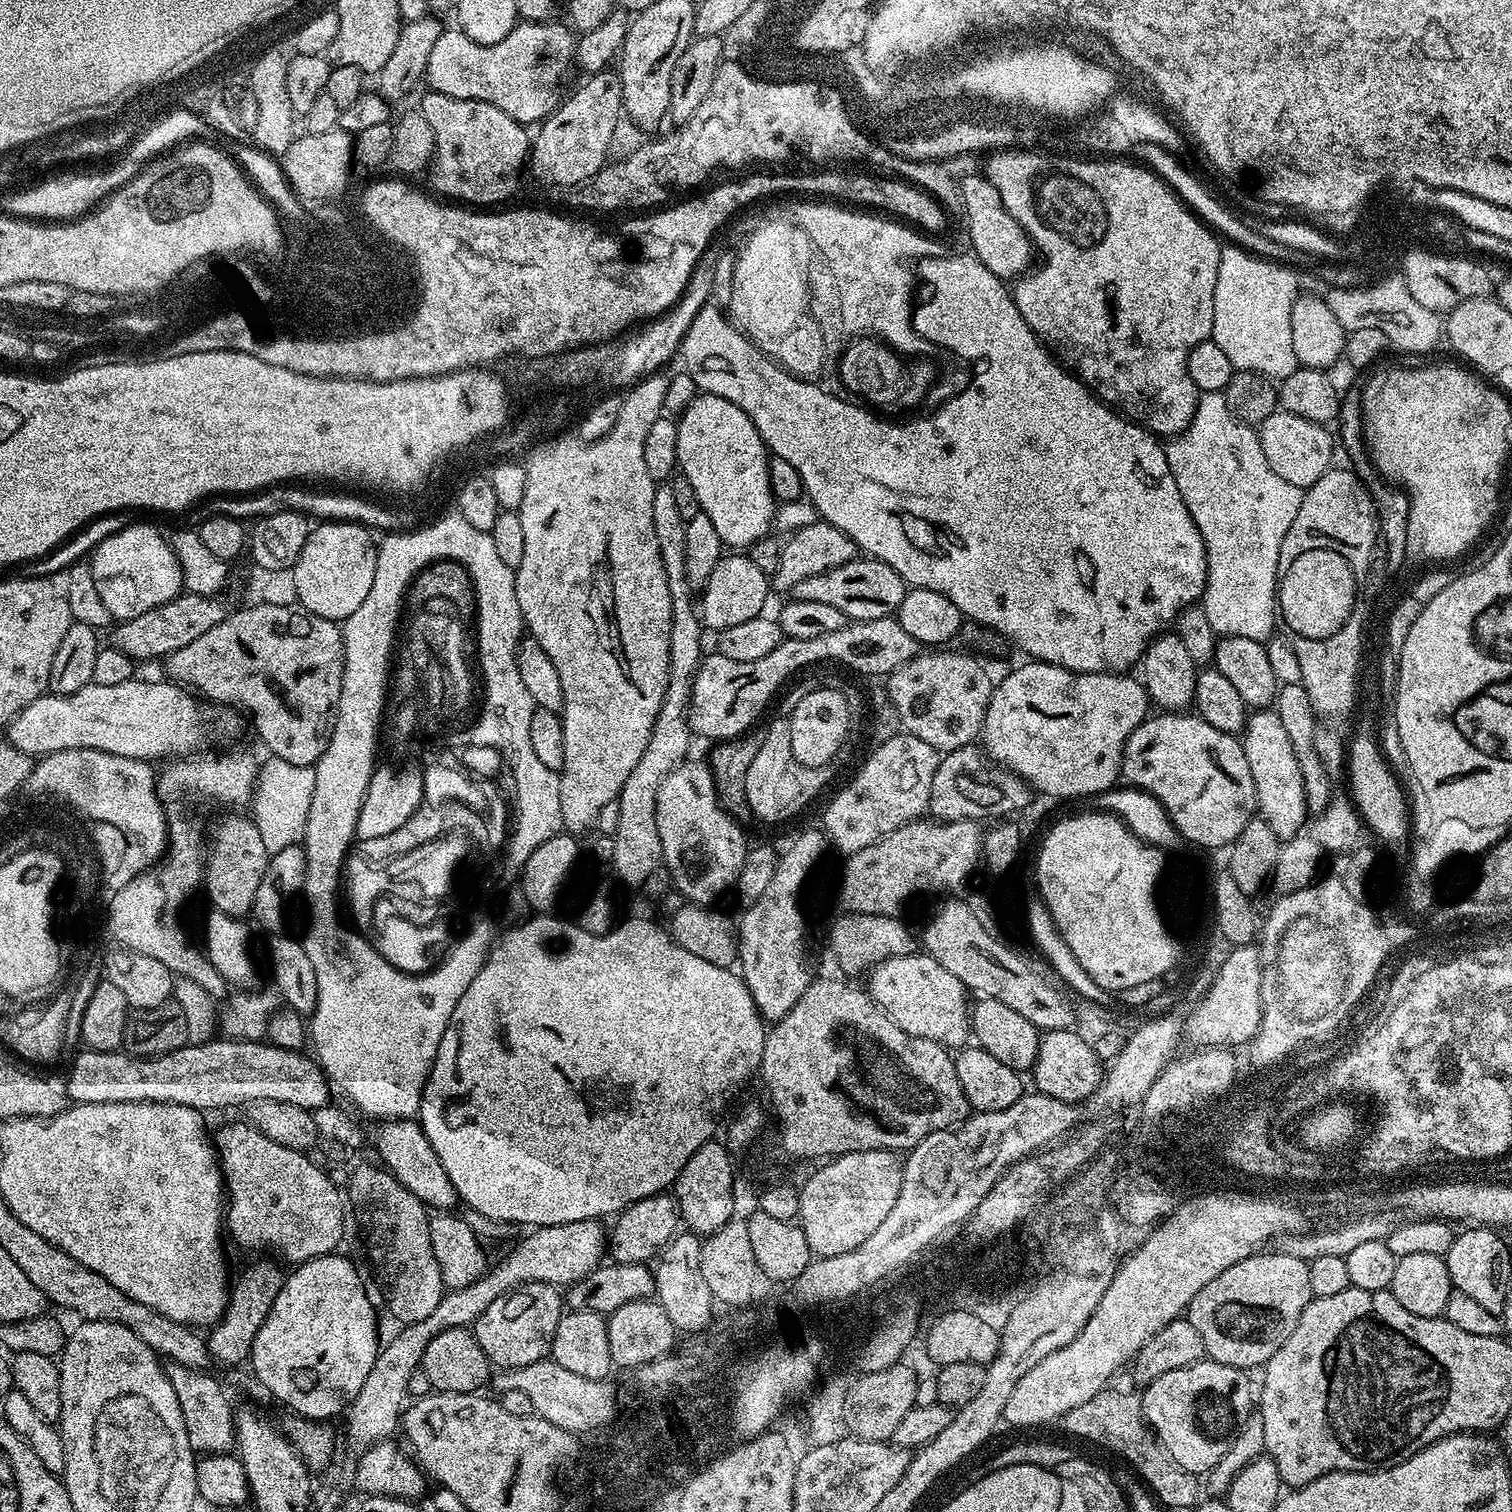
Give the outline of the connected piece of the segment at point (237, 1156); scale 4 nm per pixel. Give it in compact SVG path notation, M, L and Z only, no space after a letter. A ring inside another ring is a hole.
M247 1122L224 1124L214 1132L214 1147L220 1158L226 1189L226 1232L240 1248L277 1248L293 1265L335 1253L344 1236L346 1200L323 1167L314 1166L310 1158L298 1150L280 1146L262 1130Z

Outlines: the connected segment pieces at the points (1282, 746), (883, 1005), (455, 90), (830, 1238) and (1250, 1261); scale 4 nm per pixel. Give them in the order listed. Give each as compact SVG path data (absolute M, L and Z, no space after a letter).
M1271 708L1253 711L1245 719L1242 743L1246 754L1246 763L1250 765L1250 778L1254 780L1256 812L1274 830L1277 838L1283 842L1292 836L1301 835L1304 818L1309 817L1308 799L1304 790L1304 779L1290 746L1290 738L1282 727L1278 714Z
M927 954L892 956L871 969L868 978L866 988L876 1005L898 1022L906 1034L930 1038L949 1050L959 1050L969 1043L972 1036L970 996L963 982L950 974L942 962Z
M520 22L517 23L514 30L510 30L510 34L506 34L506 38L502 38L502 42L494 42L493 44L479 44L468 37L465 32L461 32L459 27L449 27L438 38L438 42L434 42L434 50L430 50L430 58L426 62L426 70L424 71L424 80L427 87L433 92L441 92L450 98L462 98L463 100L481 100L482 102L490 102L494 106L498 106L498 110L502 110L506 114L510 114L510 118L514 118L518 123L525 126L535 125L537 122L543 122L560 107L565 99L564 92L564 75L568 72L568 67L573 67L574 57L576 55L576 43L574 32L567 23L564 22Z
M879 1148L869 1152L847 1152L844 1156L821 1163L820 1166L821 1168L800 1188L798 1223L806 1234L806 1242L812 1253L823 1258L861 1248L866 1238L870 1238L870 1234L874 1234L874 1230L882 1226L882 1221L894 1207L894 1202L898 1199L898 1190L902 1186L902 1160L895 1151Z
M1287 1250L1272 1251L1258 1252L1250 1258L1242 1258L1242 1262L1234 1262L1234 1266L1230 1266L1230 1270L1222 1270L1214 1282L1206 1282L1206 1286L1202 1286L1202 1290L1198 1290L1196 1297L1189 1302L1186 1319L1194 1326L1198 1338L1202 1338L1207 1359L1245 1370L1259 1369L1267 1364L1274 1350L1278 1350L1278 1346L1294 1334L1294 1326L1298 1326L1302 1310L1306 1310L1314 1298L1310 1290L1308 1261L1294 1258Z

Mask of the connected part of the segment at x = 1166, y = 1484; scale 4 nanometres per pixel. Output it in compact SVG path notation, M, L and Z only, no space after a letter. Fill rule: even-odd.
M1115 1386L1094 1394L1090 1402L1082 1402L1082 1406L1074 1406L1062 1417L1062 1425L1072 1436L1081 1436L1092 1444L1101 1444L1112 1452L1117 1452L1126 1463L1132 1464L1139 1479L1150 1489L1151 1495L1165 1509L1170 1506L1190 1506L1195 1509L1202 1496L1202 1484L1197 1473L1188 1472L1157 1440L1155 1432L1144 1419L1144 1405L1141 1397L1132 1392L1119 1392Z

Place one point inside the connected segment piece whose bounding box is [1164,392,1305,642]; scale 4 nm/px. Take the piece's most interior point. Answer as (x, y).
(1242, 509)

